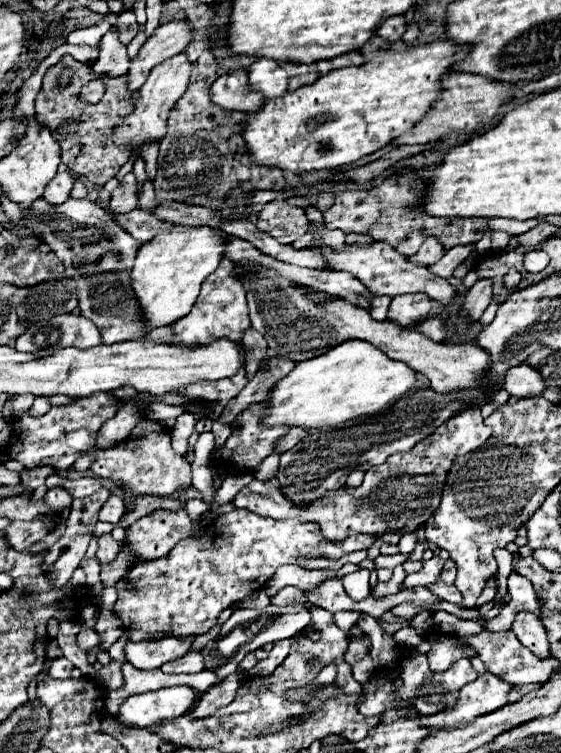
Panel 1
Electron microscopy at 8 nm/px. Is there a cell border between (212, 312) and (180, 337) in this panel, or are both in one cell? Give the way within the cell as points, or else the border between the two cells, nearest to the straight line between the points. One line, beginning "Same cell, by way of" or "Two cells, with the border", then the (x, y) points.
Same cell, by way of (195, 329)

